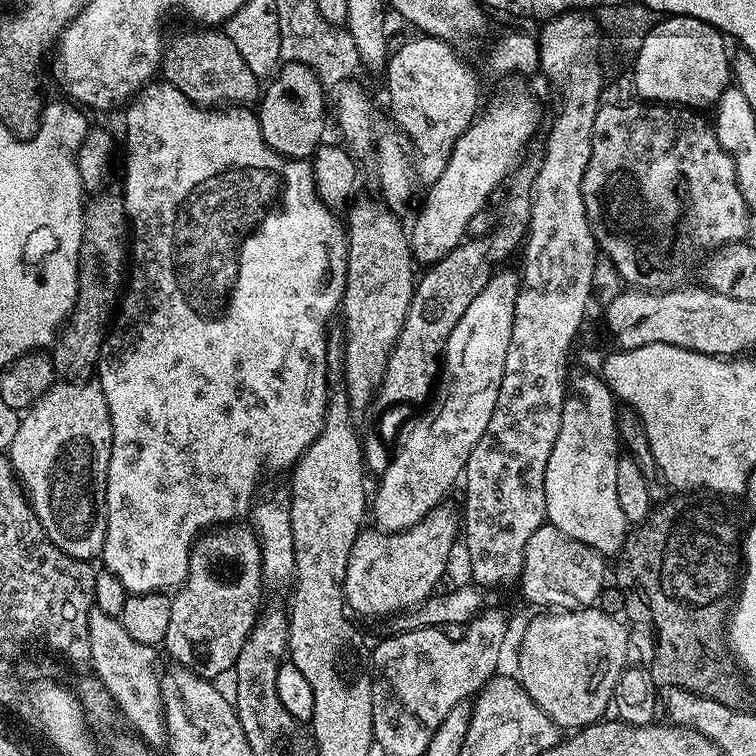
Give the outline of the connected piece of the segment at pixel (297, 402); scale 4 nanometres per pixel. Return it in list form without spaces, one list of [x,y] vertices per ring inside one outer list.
[[[153,82],[127,105],[124,114],[124,124],[128,127],[128,165],[124,168],[124,189],[122,189],[122,195],[124,197],[124,210],[130,225],[130,275],[126,280],[126,291],[121,295],[118,307],[115,309],[114,323],[109,327],[104,337],[104,345],[100,348],[100,359],[94,365],[94,372],[102,386],[102,394],[106,394],[106,406],[110,410],[110,422],[112,423],[110,470],[108,471],[108,481],[106,482],[108,529],[106,530],[106,542],[104,543],[104,551],[102,553],[103,567],[110,574],[114,574],[114,578],[118,578],[118,582],[122,582],[122,586],[128,593],[135,594],[138,592],[164,592],[169,590],[168,588],[172,588],[171,590],[179,589],[188,573],[192,546],[196,543],[201,533],[211,529],[213,526],[223,526],[229,522],[239,521],[243,517],[240,515],[243,512],[245,515],[254,503],[254,497],[257,495],[256,483],[259,482],[264,468],[291,469],[296,461],[299,460],[300,455],[312,445],[314,438],[318,438],[318,434],[324,425],[324,415],[326,414],[328,393],[330,391],[330,385],[328,385],[328,375],[330,375],[328,367],[328,333],[330,325],[328,325],[328,319],[335,312],[337,315],[338,309],[344,303],[344,287],[346,286],[346,274],[348,273],[348,237],[345,225],[341,221],[340,225],[332,217],[335,216],[333,209],[323,204],[319,194],[316,193],[316,179],[312,173],[311,163],[307,159],[292,160],[288,156],[283,156],[274,151],[264,141],[264,135],[260,129],[260,117],[255,111],[249,110],[244,106],[224,106],[221,108],[201,106],[195,104],[190,98],[186,98],[186,94],[182,94],[182,90],[178,90],[173,84]]]

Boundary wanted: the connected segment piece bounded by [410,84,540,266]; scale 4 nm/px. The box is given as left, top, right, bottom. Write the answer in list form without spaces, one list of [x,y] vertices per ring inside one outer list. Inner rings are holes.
[[[508,84],[501,96],[492,100],[488,109],[477,115],[470,127],[464,131],[462,138],[454,146],[450,154],[450,162],[446,162],[446,170],[442,170],[442,178],[433,184],[427,185],[428,193],[424,196],[424,205],[416,216],[412,228],[410,224],[410,243],[412,255],[424,266],[431,266],[441,260],[450,250],[460,247],[469,235],[469,227],[473,223],[472,216],[476,216],[484,208],[484,203],[489,203],[490,197],[496,189],[504,183],[505,178],[514,171],[525,159],[524,147],[532,140],[532,135],[540,128],[540,104],[524,88],[516,84]]]

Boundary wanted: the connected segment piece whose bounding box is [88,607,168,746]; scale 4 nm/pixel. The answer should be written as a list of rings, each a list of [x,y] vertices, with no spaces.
[[[93,607],[90,618],[90,668],[93,668],[95,677],[108,691],[112,699],[115,711],[124,715],[124,720],[129,724],[131,731],[135,733],[144,743],[160,746],[168,739],[168,727],[164,724],[164,703],[162,702],[162,690],[160,689],[160,678],[162,668],[156,665],[157,649],[150,644],[134,642],[130,634],[126,634],[126,626],[115,616],[102,614],[102,610]]]

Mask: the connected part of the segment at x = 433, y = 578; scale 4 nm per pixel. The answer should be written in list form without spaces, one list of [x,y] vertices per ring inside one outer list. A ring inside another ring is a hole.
[[[444,506],[434,509],[426,519],[415,524],[413,528],[407,528],[405,532],[361,531],[350,550],[350,562],[346,562],[344,603],[353,613],[356,611],[368,620],[376,620],[379,616],[392,618],[419,608],[423,600],[437,591],[436,583],[445,579],[450,548],[458,541],[457,517],[455,520],[446,509]]]

